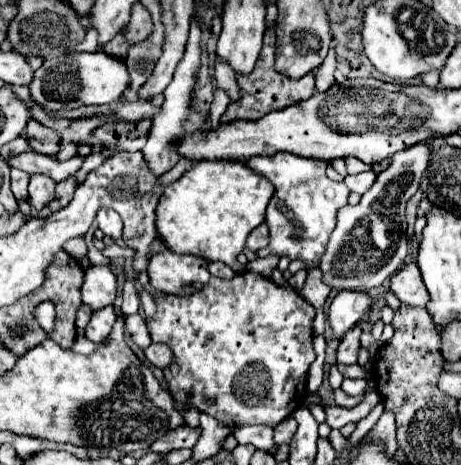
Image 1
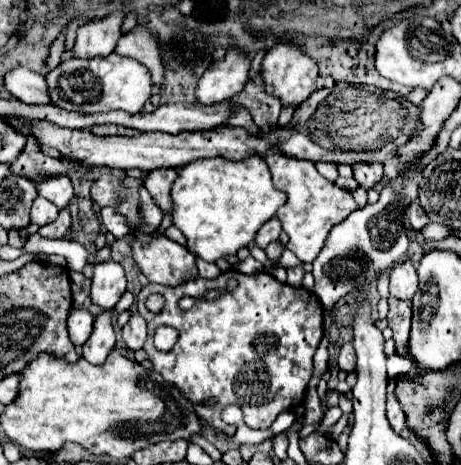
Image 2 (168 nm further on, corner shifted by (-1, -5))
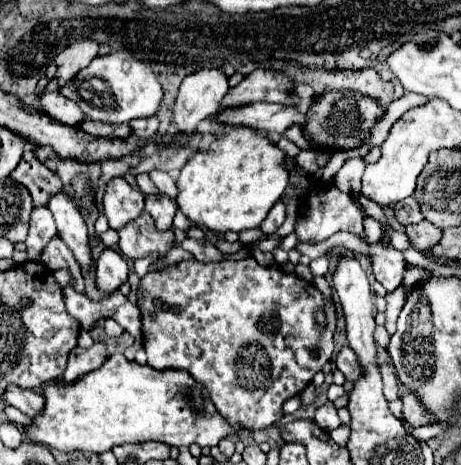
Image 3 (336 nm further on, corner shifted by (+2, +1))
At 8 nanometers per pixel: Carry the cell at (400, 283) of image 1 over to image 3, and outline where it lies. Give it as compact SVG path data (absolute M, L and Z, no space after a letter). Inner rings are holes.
M379 242L377 246L371 246L371 256L373 256L373 274L377 282L381 282L387 288L387 292L399 288L403 284L403 276L407 270L403 252Z

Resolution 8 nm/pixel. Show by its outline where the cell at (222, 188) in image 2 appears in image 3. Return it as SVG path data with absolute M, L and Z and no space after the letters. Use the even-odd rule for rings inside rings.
M245 126L233 128L229 134L215 140L209 150L199 150L181 168L177 178L177 206L193 226L213 234L257 228L289 184L283 156L285 154L271 144L265 134L245 130Z

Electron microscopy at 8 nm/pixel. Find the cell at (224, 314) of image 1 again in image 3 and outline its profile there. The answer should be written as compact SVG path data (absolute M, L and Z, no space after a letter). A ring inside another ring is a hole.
M253 256L209 264L187 260L159 272L149 272L145 278L141 278L137 306L143 312L143 348L147 352L147 364L159 370L187 370L197 382L201 382L201 386L209 390L217 412L229 424L239 424L247 430L263 430L279 422L283 416L283 402L301 394L301 390L313 380L323 364L331 360L333 354L333 299L325 298L315 284L305 282L295 274L259 266ZM155 298L163 302L161 308L155 308ZM171 306L179 306L181 314L173 314L169 310ZM319 310L325 314L325 326L315 320ZM149 312L157 312L155 318L149 318ZM313 350L319 354L313 356Z

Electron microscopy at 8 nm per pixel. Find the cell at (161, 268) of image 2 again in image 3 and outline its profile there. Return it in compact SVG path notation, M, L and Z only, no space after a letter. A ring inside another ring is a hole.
M141 214L137 222L131 222L125 226L125 230L119 230L119 248L121 254L137 260L147 258L151 254L157 254L157 260L149 266L149 270L159 270L159 264L165 260L167 252L175 246L175 234L173 230L159 230L149 218L149 214Z

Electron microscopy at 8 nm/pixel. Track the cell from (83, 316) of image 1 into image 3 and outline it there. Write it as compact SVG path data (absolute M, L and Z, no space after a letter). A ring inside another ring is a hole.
M55 236L55 238L49 240L49 244L47 244L45 250L43 250L41 262L43 262L45 266L49 266L51 270L69 268L71 274L73 274L71 286L73 286L77 292L83 292L83 290L85 290L85 280L83 280L83 274L81 274L81 266L79 266L77 260L73 258L71 248L65 246L65 242L63 242L59 236Z

